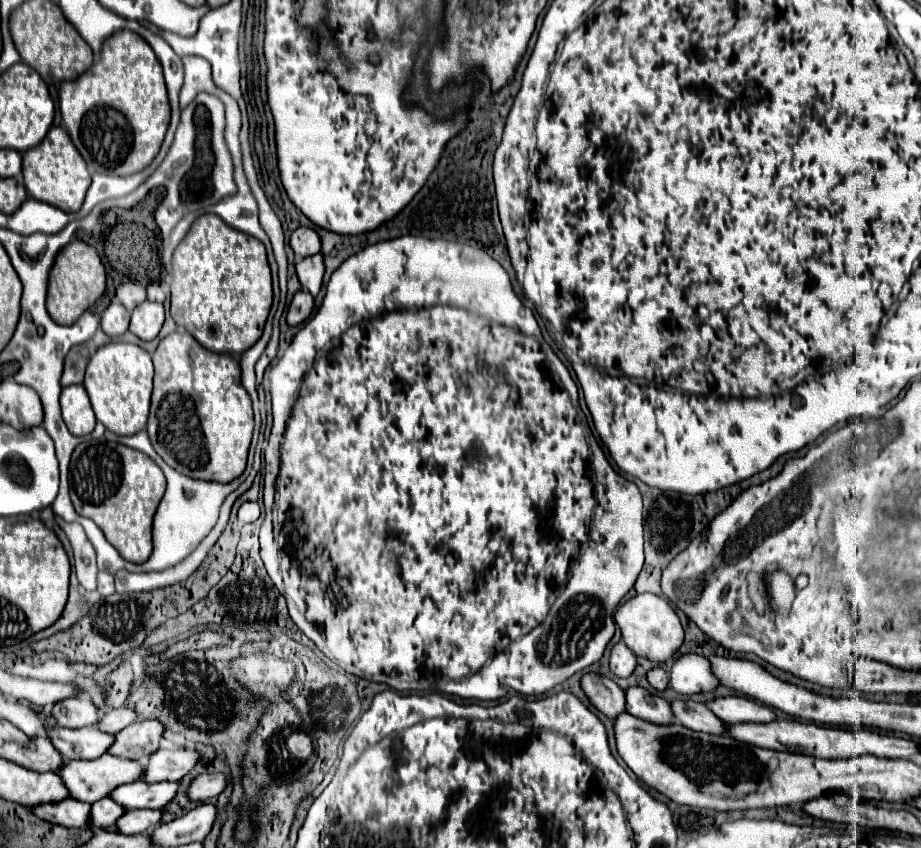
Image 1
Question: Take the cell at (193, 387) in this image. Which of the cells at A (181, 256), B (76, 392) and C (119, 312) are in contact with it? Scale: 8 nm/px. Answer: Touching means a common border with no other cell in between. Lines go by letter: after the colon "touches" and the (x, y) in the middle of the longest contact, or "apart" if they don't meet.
A: touches (200, 343)
B: apart
C: apart

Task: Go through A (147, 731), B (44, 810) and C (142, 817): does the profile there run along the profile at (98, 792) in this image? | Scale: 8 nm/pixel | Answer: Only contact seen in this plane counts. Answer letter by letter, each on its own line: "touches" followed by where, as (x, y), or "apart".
A: touches (125, 757)
B: touches (80, 800)
C: apart

